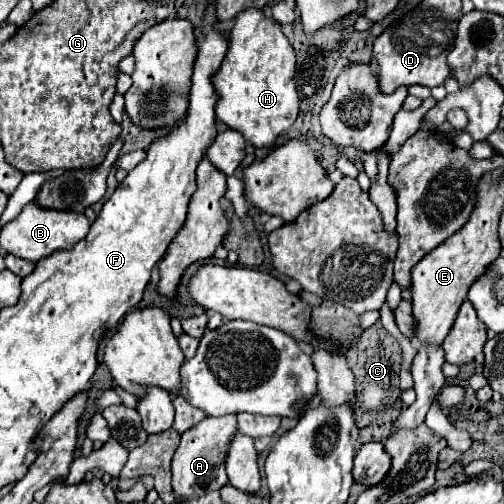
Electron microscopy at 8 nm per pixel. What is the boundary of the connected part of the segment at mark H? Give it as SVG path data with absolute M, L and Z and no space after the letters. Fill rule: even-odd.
M247 9L235 17L235 25L227 35L229 47L225 53L225 59L219 67L219 71L213 75L213 87L219 95L215 103L215 115L219 123L225 123L231 129L237 129L243 133L243 137L253 143L255 147L264 147L255 149L255 159L261 160L267 155L270 148L265 145L273 145L275 139L289 131L293 121L297 119L299 113L299 95L295 89L295 51L287 37L281 31L281 25L267 17L261 9Z

